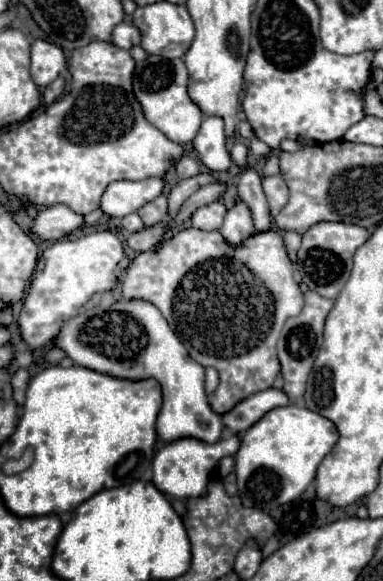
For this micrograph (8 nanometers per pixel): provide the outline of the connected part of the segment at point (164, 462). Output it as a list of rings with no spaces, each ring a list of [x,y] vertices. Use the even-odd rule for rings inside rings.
[[[237,435],[231,439],[223,439],[219,443],[213,443],[213,445],[193,439],[193,437],[183,437],[171,443],[165,443],[163,449],[159,449],[159,453],[153,459],[153,483],[161,493],[171,495],[171,497],[199,497],[205,493],[211,469],[225,455],[237,453],[237,449],[239,449]]]

